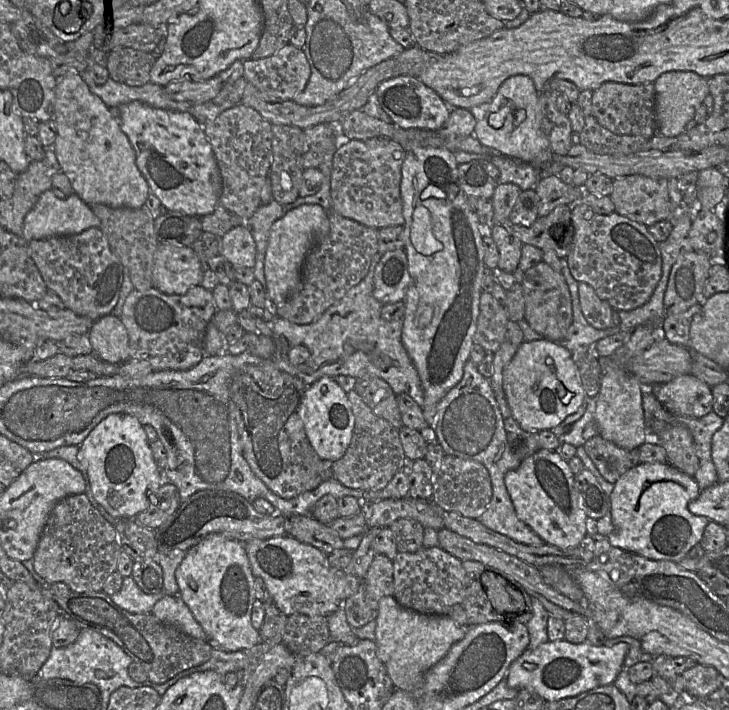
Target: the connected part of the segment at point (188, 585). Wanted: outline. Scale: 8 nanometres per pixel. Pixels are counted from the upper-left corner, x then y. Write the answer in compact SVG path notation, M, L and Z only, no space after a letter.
M220 534L205 537L187 552L175 571L179 597L205 631L213 647L234 652L261 641L251 623L255 602L254 575L244 545Z

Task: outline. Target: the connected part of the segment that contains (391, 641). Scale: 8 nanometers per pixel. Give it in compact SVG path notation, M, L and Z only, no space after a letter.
M384 596L379 601L374 620L376 621L375 643L378 657L385 664L395 690L410 693L417 691L421 687L426 672L440 662L450 649L465 637L467 631L467 629L459 626L448 614L427 615L414 612L401 606L393 596Z

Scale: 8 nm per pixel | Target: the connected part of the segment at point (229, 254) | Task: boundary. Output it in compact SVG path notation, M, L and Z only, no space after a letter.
M237 225L221 237L220 254L233 266L253 268L256 244L246 225Z

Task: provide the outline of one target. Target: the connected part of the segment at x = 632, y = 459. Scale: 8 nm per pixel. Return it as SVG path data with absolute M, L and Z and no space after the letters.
M599 434L587 440L583 448L602 477L612 484L625 472L640 463L638 448L623 449Z

